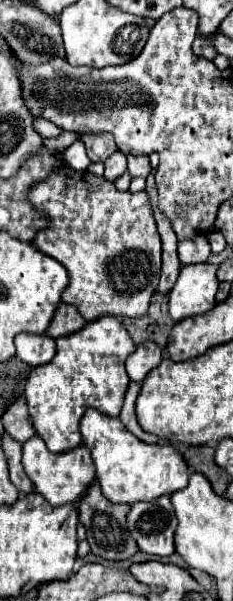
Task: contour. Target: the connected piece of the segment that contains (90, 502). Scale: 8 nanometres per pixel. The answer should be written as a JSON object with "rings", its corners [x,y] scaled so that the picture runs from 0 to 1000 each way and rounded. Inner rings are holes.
{"rings":[[[408,799],[391,805],[391,812],[365,822],[373,829],[356,829],[356,835],[339,835],[330,849],[339,849],[339,869],[365,875],[373,882],[373,902],[391,908],[391,918],[408,925],[433,925],[451,932],[554,932],[579,918],[597,918],[597,908],[571,895],[545,895],[545,855],[554,855],[554,842],[545,839],[485,839],[468,835],[442,819],[425,802]]]}

